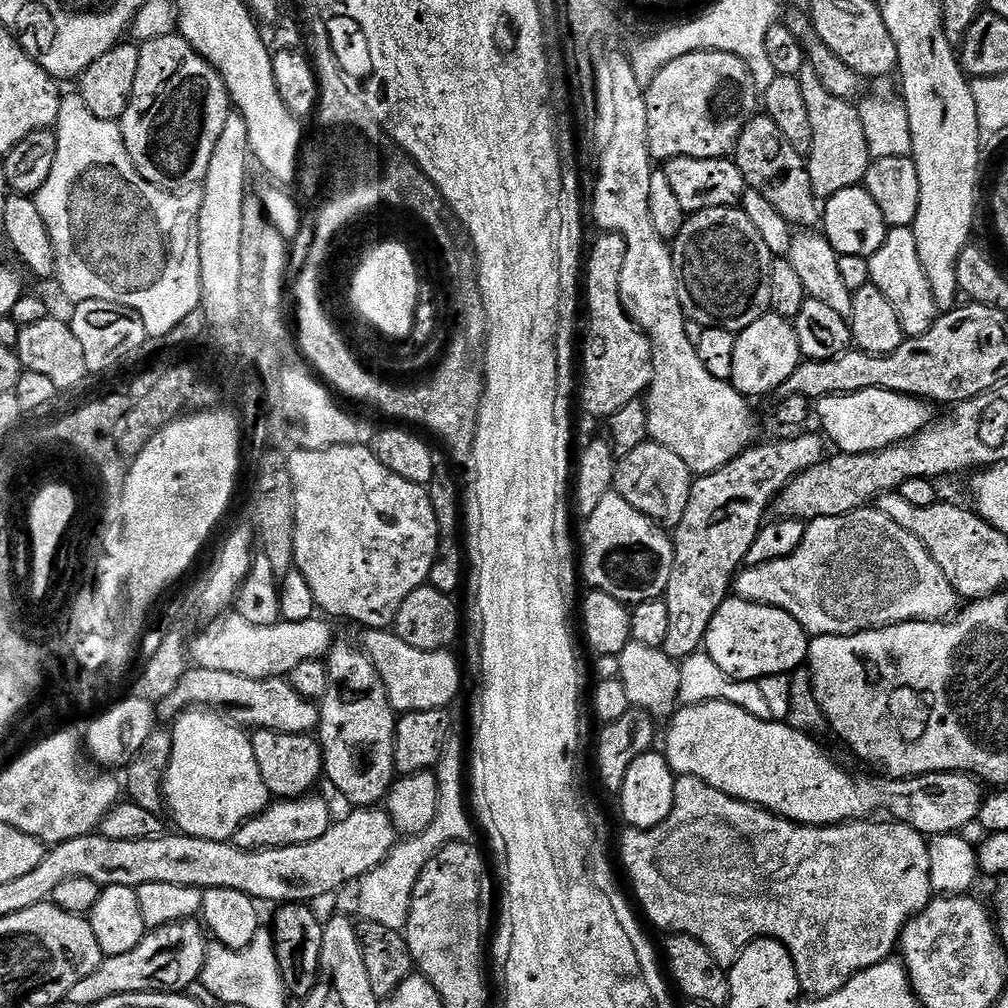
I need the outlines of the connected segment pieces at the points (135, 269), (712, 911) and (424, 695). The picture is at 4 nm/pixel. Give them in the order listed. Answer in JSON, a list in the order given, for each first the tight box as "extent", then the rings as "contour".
[{"extent":[34,94,200,338],"contour":[[[79,94],[65,95],[61,99],[54,131],[54,170],[50,170],[46,186],[36,192],[34,199],[56,251],[55,283],[60,283],[61,290],[72,302],[113,300],[118,306],[134,310],[142,318],[149,338],[163,338],[186,314],[200,308],[200,192],[165,192],[146,182],[126,150],[119,123],[95,116]]]},{"extent":[620,776,934,997],"contour":[[[693,776],[679,777],[674,786],[674,806],[666,818],[653,828],[628,828],[625,836],[620,840],[620,860],[628,871],[628,880],[648,915],[648,920],[656,928],[661,928],[664,934],[679,934],[693,936],[698,942],[705,944],[720,963],[720,967],[727,970],[742,954],[742,950],[750,942],[759,940],[761,936],[768,936],[772,940],[782,942],[786,950],[797,964],[798,978],[801,989],[809,997],[829,996],[846,986],[854,974],[866,970],[875,964],[881,964],[897,951],[900,943],[900,932],[905,924],[917,916],[923,908],[934,898],[932,879],[930,878],[930,844],[921,832],[914,830],[908,824],[887,822],[875,824],[875,819],[853,820],[847,824],[830,824],[827,826],[813,826],[810,824],[796,824],[792,820],[784,820],[775,816],[756,804],[748,804],[745,800],[734,798],[722,790],[714,790],[706,782]]]},{"extent":[362,628,460,713],"contour":[[[374,628],[363,634],[362,647],[374,662],[386,686],[388,700],[397,713],[447,709],[452,706],[448,704],[454,703],[460,692],[460,664],[451,656],[451,651],[418,650],[402,642],[395,631],[382,628]]]}]

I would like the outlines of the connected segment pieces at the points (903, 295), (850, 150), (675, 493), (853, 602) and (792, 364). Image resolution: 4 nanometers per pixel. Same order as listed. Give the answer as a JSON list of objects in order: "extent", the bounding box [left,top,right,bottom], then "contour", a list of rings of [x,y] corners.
[{"extent":[868,228,938,337],"contour":[[[889,228],[886,242],[878,246],[878,250],[868,257],[870,266],[870,283],[882,294],[890,306],[894,306],[894,314],[898,314],[898,322],[902,322],[905,337],[921,336],[934,326],[938,309],[934,302],[934,290],[930,290],[930,278],[926,278],[926,270],[922,270],[922,258],[918,258],[918,242],[911,228]]]},{"extent":[800,74,870,198],"contour":[[[813,74],[801,75],[800,85],[806,110],[810,110],[812,149],[808,151],[806,167],[814,186],[814,194],[817,198],[827,198],[838,194],[838,190],[857,187],[863,181],[870,163],[866,130],[862,130],[859,107],[853,101],[830,94],[822,86],[821,79]]]},{"extent":[612,438,694,530],"contour":[[[649,438],[642,446],[634,446],[634,450],[623,453],[616,461],[616,473],[612,479],[614,491],[634,510],[646,514],[655,524],[665,530],[674,530],[678,522],[682,522],[682,514],[686,514],[686,506],[690,503],[690,490],[694,473],[666,446],[657,444]]]},{"extent":[734,506,958,637],"contour":[[[876,506],[860,508],[845,516],[818,518],[811,521],[805,527],[802,546],[798,546],[798,550],[794,550],[794,554],[790,554],[786,558],[778,558],[774,562],[766,562],[762,566],[745,567],[734,581],[734,592],[739,599],[753,600],[759,604],[769,604],[775,608],[786,610],[804,627],[804,631],[808,633],[809,637],[849,636],[874,628],[885,628],[891,624],[901,624],[907,620],[947,620],[958,608],[958,597],[954,586],[950,586],[950,578],[946,578],[946,574],[942,574],[938,562],[934,562],[934,558],[930,558],[930,550],[926,550],[926,546],[922,546],[922,542],[918,542],[918,538],[914,534],[910,534],[910,530],[902,530],[902,526],[898,526],[898,522],[886,518],[886,514]]]},{"extent":[731,314,802,398],"contour":[[[765,314],[738,333],[734,348],[734,374],[731,383],[749,398],[779,393],[784,383],[802,363],[795,323],[789,317]]]}]

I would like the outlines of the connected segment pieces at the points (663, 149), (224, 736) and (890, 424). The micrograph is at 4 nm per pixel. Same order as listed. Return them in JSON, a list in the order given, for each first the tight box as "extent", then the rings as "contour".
[{"extent":[646,52,758,161],"contour":[[[691,52],[666,65],[646,86],[646,118],[648,119],[648,152],[653,161],[674,158],[731,157],[738,138],[749,120],[758,112],[758,89],[746,62],[725,52]]]},{"extent":[163,706,270,841],"contour":[[[203,706],[180,713],[173,724],[173,752],[163,774],[163,803],[172,811],[172,820],[183,835],[231,841],[241,824],[270,803],[249,733],[219,711]]]},{"extent":[814,390,934,454],"contour":[[[862,390],[854,394],[827,396],[815,401],[814,416],[815,419],[820,419],[820,424],[824,427],[822,429],[823,435],[831,443],[833,440],[840,452],[862,454],[863,452],[877,452],[918,434],[933,419],[934,413],[928,408],[931,407],[924,400],[915,396],[899,396],[896,392],[890,390]]]}]

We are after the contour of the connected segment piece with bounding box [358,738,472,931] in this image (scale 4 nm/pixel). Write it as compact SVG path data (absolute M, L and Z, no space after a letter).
M453 738L444 747L444 756L438 765L440 777L440 805L436 820L430 822L430 830L420 836L411 837L397 843L382 863L364 877L358 887L358 906L367 923L387 926L403 931L407 924L413 888L422 874L422 870L434 858L438 850L455 840L468 840L472 832L472 820L468 817L468 808L464 805L464 780L466 784L466 744Z

